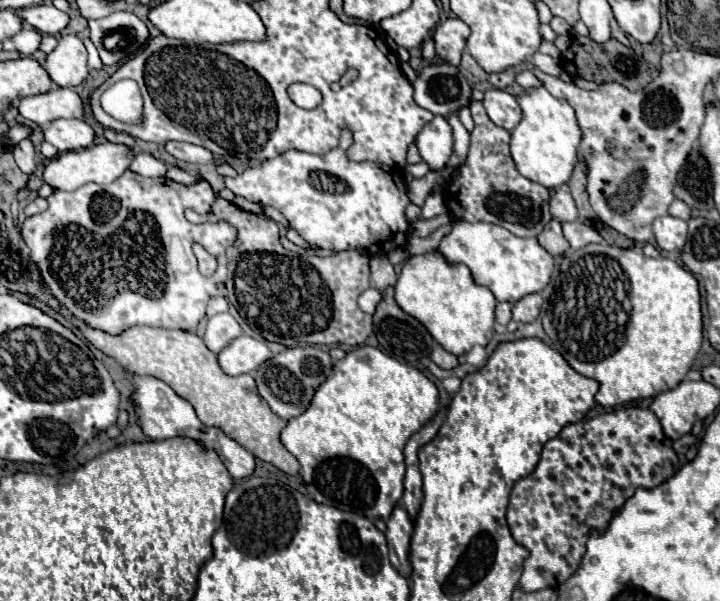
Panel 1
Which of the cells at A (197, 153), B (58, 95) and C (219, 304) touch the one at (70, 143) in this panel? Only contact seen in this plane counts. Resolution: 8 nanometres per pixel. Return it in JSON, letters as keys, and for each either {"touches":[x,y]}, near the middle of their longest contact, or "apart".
{"A":"apart","B":{"touches":[63,118]},"C":"apart"}

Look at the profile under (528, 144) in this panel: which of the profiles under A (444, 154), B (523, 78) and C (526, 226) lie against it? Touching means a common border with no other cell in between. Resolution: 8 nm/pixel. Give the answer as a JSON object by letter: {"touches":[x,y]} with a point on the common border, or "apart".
{"A":"apart","B":{"touches":[531,87]},"C":{"touches":[520,172]}}

